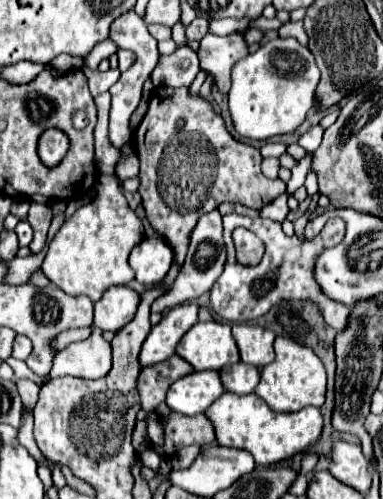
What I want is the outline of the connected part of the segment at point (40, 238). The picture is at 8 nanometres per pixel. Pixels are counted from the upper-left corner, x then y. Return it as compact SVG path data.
M32 203L26 221L28 221L28 223L32 225L32 229L34 229L34 239L32 239L32 243L30 243L30 249L32 249L32 253L38 253L38 251L42 251L42 247L44 247L44 243L46 243L48 227L50 227L50 221L52 221L52 211L50 211L48 205Z

